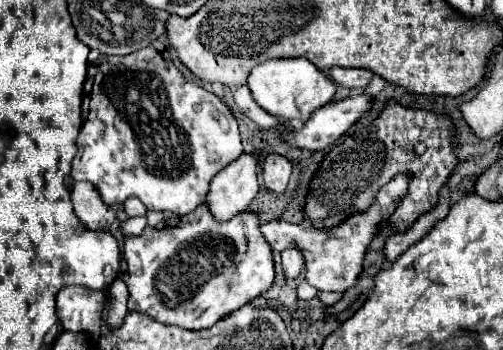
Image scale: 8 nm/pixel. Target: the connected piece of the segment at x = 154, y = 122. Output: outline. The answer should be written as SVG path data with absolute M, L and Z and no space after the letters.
M146 47L140 51L134 51L130 55L124 57L96 57L94 61L88 63L88 77L84 83L84 97L82 97L82 129L80 129L80 139L78 139L78 157L72 163L72 179L74 181L88 181L96 187L96 191L100 193L102 201L108 205L120 205L124 203L128 197L138 197L148 209L152 211L162 211L162 213L172 213L172 215L188 215L196 209L196 205L200 205L202 201L196 199L196 195L202 195L202 187L206 189L210 179L216 175L216 171L220 171L222 167L230 165L232 161L236 161L242 155L242 139L240 139L240 129L238 129L238 121L236 117L230 113L230 109L210 91L206 91L200 85L194 85L190 81L186 81L182 77L182 73L176 69L176 65L166 59L160 51L156 51L156 47Z

